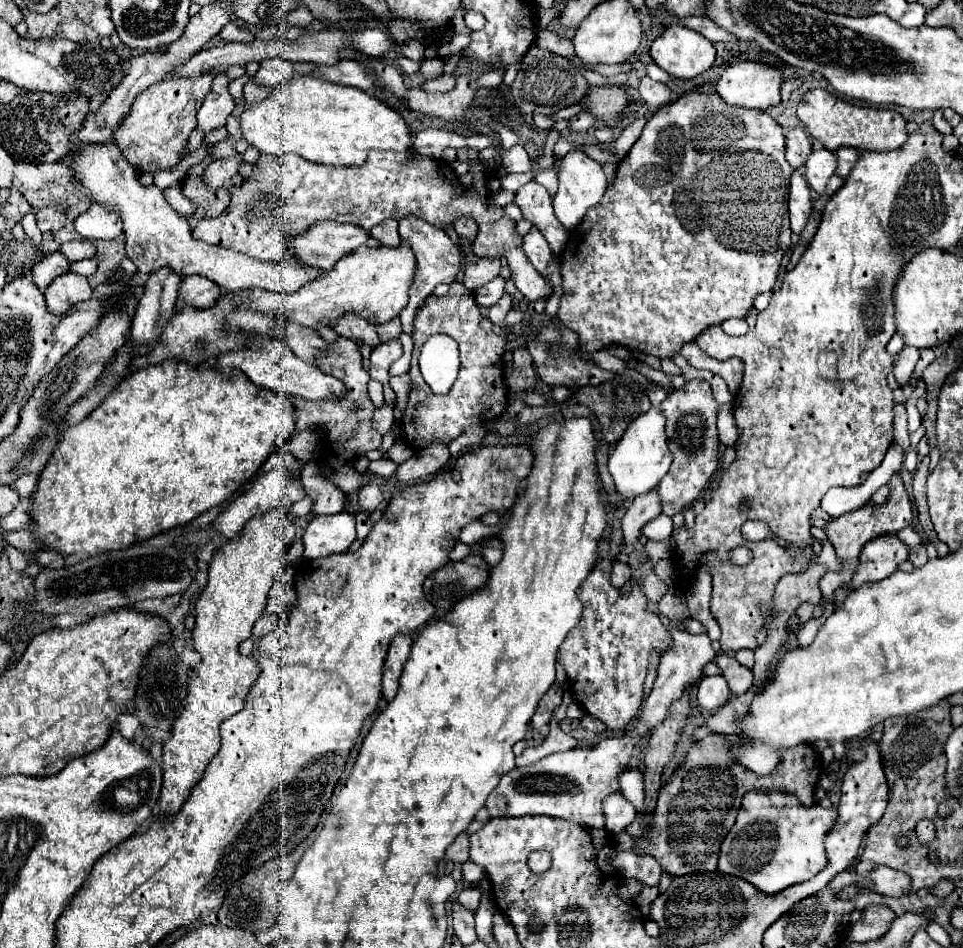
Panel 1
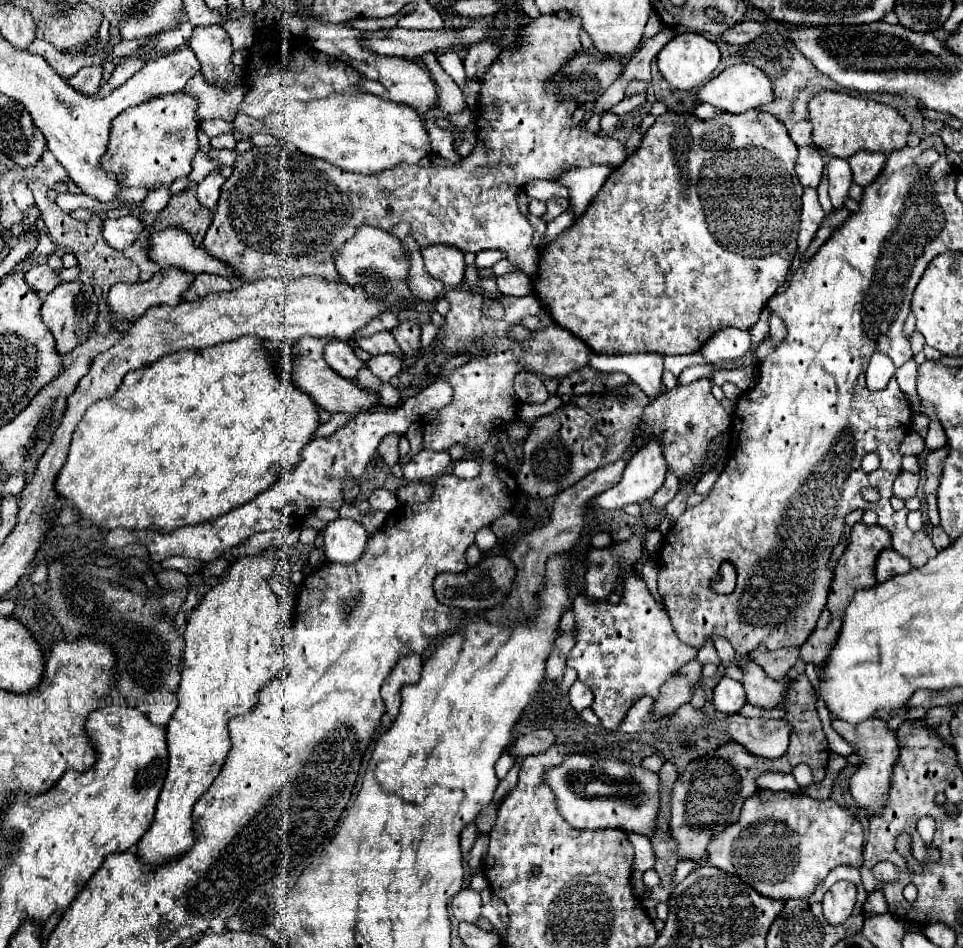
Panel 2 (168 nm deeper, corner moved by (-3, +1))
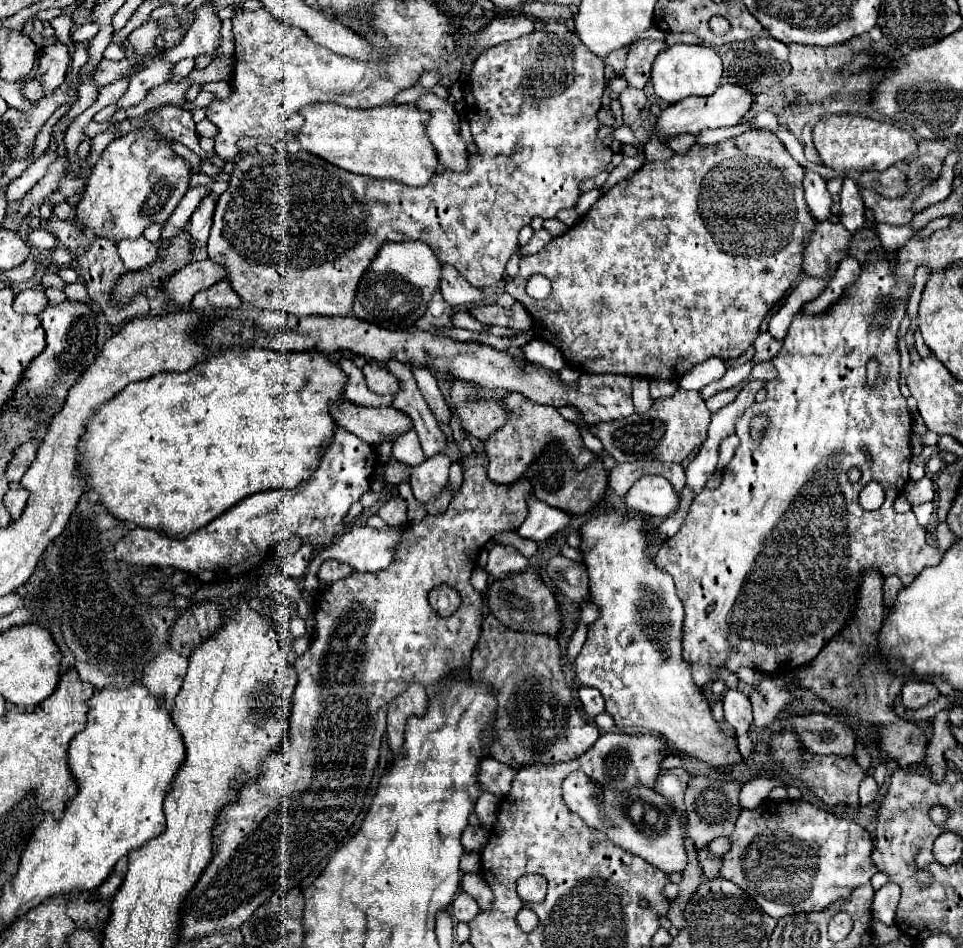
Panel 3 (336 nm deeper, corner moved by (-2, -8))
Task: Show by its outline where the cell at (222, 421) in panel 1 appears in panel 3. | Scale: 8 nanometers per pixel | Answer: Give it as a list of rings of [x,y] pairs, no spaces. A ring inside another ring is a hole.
[[[227,349],[219,353],[211,353],[207,361],[197,363],[193,369],[185,373],[159,373],[155,377],[149,377],[145,381],[137,381],[127,385],[121,393],[115,395],[115,399],[109,399],[103,403],[87,421],[85,433],[79,439],[79,475],[85,479],[85,485],[99,495],[99,503],[107,507],[109,515],[113,515],[117,521],[123,523],[135,523],[143,529],[153,529],[159,533],[165,533],[173,539],[183,539],[225,511],[229,511],[233,505],[243,501],[249,495],[269,491],[269,489],[291,489],[297,487],[301,481],[309,479],[319,465],[323,447],[331,443],[331,435],[335,431],[335,423],[329,413],[331,401],[343,399],[343,385],[345,385],[345,373],[329,361],[323,353],[317,351],[303,351],[303,353],[281,353],[273,349]]]

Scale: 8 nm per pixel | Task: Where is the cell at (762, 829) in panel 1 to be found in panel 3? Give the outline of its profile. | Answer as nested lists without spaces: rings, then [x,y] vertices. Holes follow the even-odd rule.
[[[767,799],[757,809],[743,809],[737,819],[735,831],[729,835],[729,841],[731,849],[721,859],[719,875],[739,885],[773,919],[789,913],[821,911],[839,899],[847,899],[847,895],[855,887],[869,883],[871,877],[877,873],[877,867],[871,861],[873,841],[869,833],[855,821],[839,819],[807,801],[777,803]]]

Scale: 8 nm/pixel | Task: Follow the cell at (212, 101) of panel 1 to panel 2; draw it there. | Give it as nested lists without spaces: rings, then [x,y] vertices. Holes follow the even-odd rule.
[[[220,24],[196,28],[188,46],[194,50],[196,58],[200,60],[202,72],[206,82],[216,84],[220,82],[222,90],[236,88],[234,80],[234,66],[232,66],[232,44],[228,32]]]

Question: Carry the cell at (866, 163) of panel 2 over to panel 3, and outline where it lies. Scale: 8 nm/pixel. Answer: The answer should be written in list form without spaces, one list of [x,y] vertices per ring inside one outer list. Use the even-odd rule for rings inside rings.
[[[889,167],[887,171],[875,173],[875,171],[865,171],[857,179],[859,189],[869,189],[875,191],[883,197],[899,197],[903,195],[905,189],[905,171],[899,167]]]

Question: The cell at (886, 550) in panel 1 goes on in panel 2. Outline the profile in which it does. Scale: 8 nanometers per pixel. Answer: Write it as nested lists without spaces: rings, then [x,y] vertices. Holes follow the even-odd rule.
[[[892,548],[884,550],[880,556],[878,556],[878,562],[876,562],[876,578],[878,582],[886,582],[890,580],[894,574],[906,574],[910,570],[910,562],[896,554]]]

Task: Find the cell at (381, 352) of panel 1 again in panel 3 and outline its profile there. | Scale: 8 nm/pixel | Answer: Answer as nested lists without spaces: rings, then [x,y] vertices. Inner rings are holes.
[[[367,363],[363,367],[363,375],[367,379],[367,385],[373,393],[377,395],[387,395],[387,393],[397,393],[399,385],[395,375],[391,375],[389,369],[377,365],[377,363]]]

